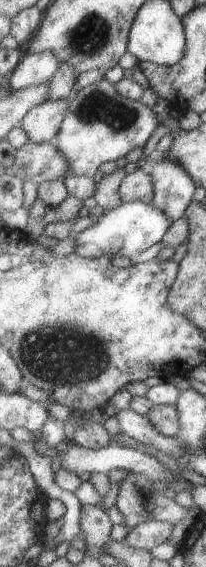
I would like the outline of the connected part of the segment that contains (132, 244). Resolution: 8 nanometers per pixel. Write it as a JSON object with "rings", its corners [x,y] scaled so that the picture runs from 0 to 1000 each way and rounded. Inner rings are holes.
{"rings":[[[607,356],[563,367],[500,374],[476,388],[393,411],[369,413],[369,439],[393,453],[534,453],[544,457],[641,455],[718,441],[728,434],[777,429],[777,420],[806,413],[830,392],[820,381],[733,356]]]}

